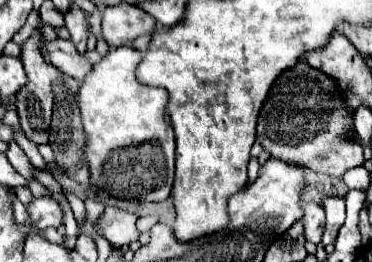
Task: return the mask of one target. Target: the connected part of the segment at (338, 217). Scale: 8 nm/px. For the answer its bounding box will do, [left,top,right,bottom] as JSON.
[321,197,345,246]

